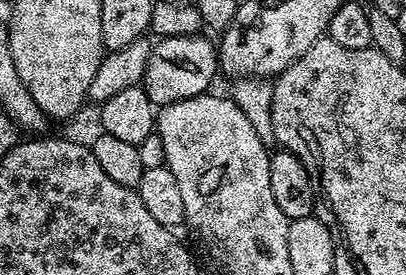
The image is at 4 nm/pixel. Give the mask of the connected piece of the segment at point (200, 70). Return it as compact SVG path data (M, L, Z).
M204 35L165 37L151 47L149 63L142 79L143 90L156 107L172 105L187 97L200 97L212 87L211 80L220 72L219 54L214 40Z

